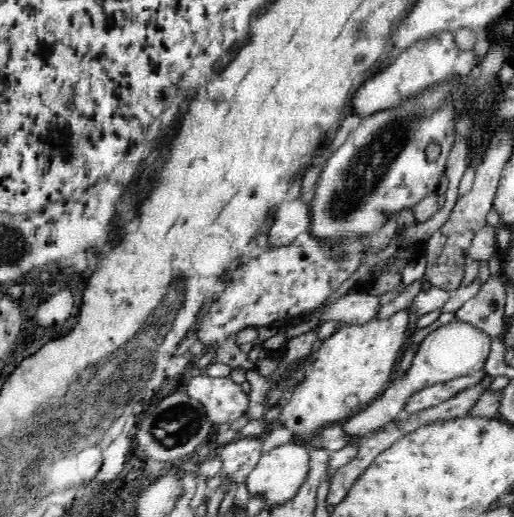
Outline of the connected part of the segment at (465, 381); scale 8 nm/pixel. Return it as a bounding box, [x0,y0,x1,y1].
[403,369,486,414]

